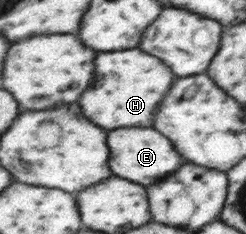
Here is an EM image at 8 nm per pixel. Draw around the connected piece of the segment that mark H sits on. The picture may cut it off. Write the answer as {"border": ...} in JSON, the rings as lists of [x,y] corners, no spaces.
{"border":[[[142,49],[120,53],[100,53],[96,59],[96,85],[84,93],[80,105],[90,121],[104,129],[120,127],[152,127],[158,107],[170,93],[176,75],[164,61]]]}

